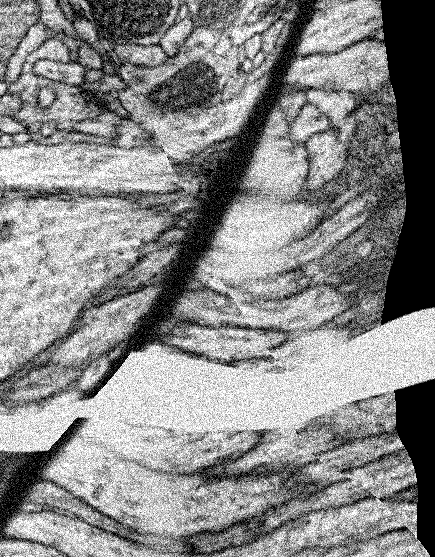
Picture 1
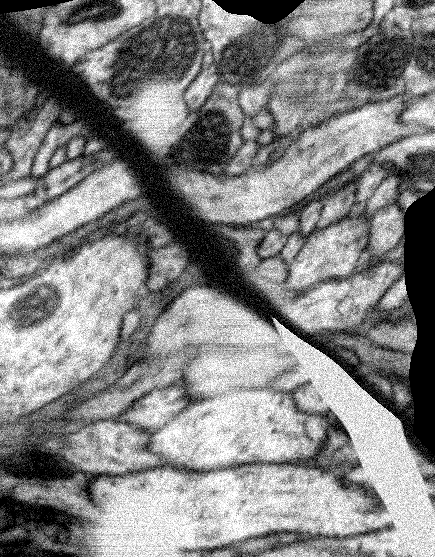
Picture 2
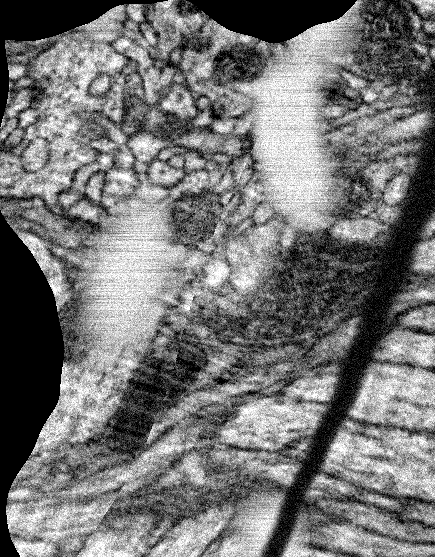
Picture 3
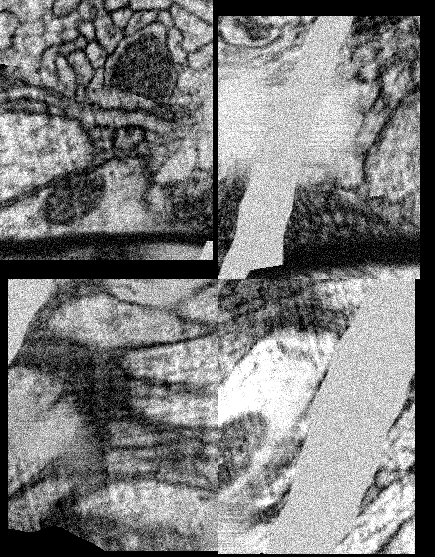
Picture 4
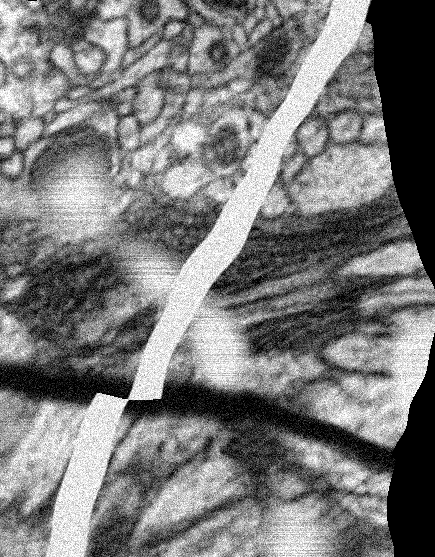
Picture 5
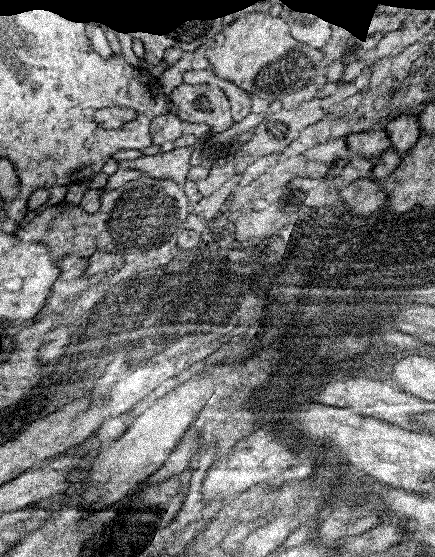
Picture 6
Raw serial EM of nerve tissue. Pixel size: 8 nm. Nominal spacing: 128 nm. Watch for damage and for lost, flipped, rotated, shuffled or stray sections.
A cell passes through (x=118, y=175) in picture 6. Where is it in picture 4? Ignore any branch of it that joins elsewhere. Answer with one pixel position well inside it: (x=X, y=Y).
(x=137, y=21)

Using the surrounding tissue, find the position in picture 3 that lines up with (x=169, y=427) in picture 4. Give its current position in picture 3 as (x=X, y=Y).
(x=347, y=508)

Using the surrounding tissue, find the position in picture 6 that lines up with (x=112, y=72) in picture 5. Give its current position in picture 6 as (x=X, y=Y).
(x=175, y=143)

